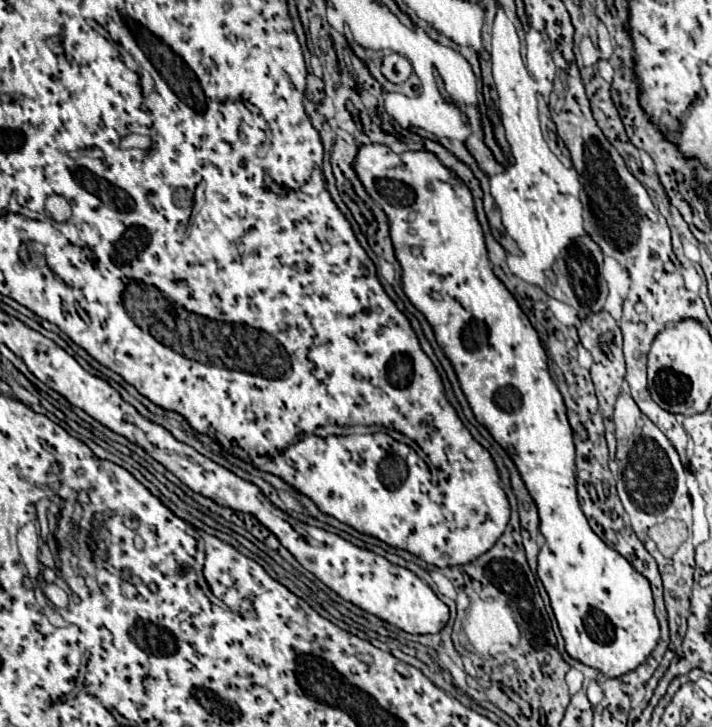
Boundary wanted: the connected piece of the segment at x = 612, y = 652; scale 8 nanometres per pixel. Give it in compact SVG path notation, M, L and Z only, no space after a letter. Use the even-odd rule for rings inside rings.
M359 145L353 159L353 171L363 183L367 195L381 205L389 219L389 235L395 257L401 265L403 293L433 327L435 339L451 361L475 419L509 453L539 509L539 531L545 537L545 545L537 555L537 575L551 599L559 631L565 639L565 651L573 659L599 669L607 677L619 677L633 671L651 655L659 641L659 623L653 613L649 581L641 573L633 571L627 559L607 547L593 533L579 507L575 491L573 431L567 421L561 393L549 377L547 355L537 331L489 267L485 239L475 215L471 191L429 151L405 151L397 155L387 145ZM431 291L437 291L441 299L433 299Z

